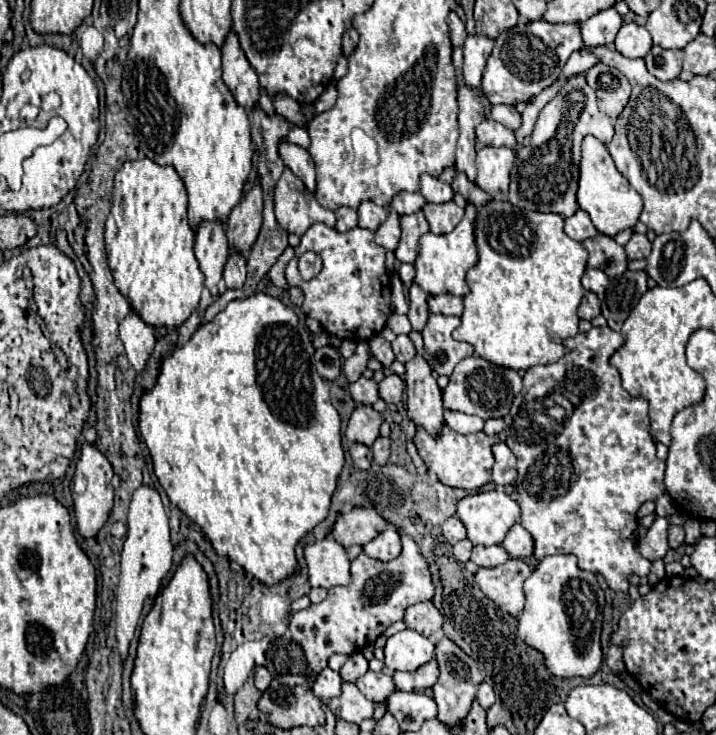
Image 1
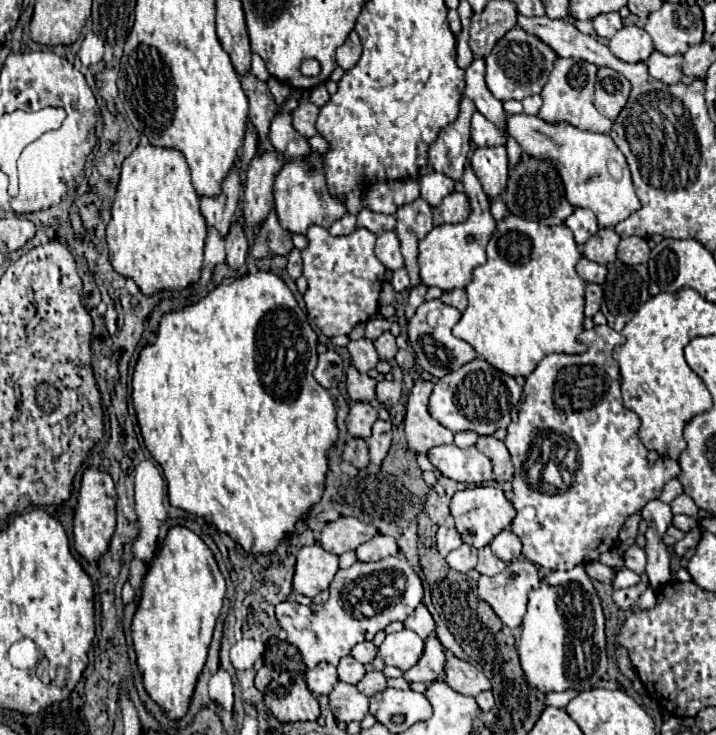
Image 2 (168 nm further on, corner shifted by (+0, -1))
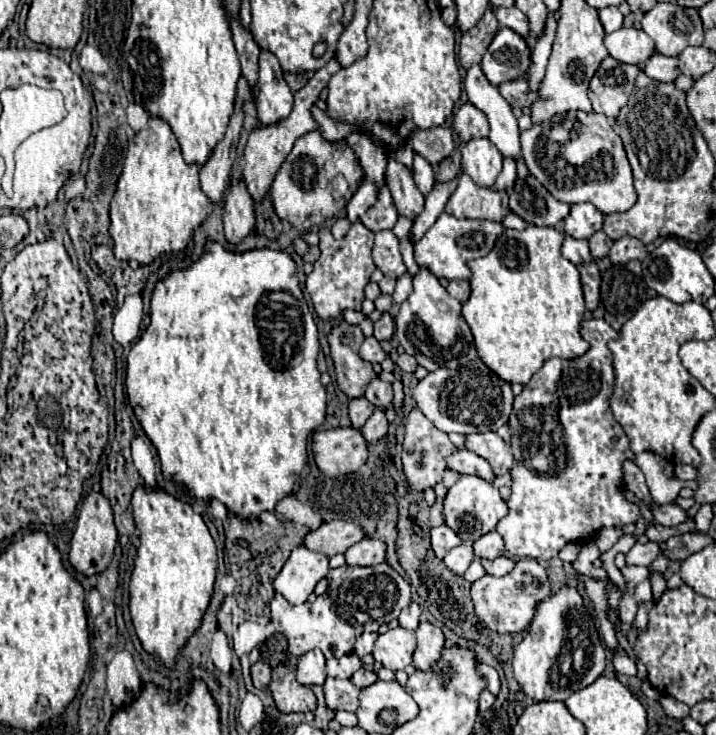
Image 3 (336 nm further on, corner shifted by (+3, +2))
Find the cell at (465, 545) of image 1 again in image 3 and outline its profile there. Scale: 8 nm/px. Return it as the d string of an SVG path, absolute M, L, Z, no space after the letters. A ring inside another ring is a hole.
M461 544L453 550L449 550L449 554L443 558L445 566L457 574L457 576L463 576L465 570L469 568L469 564L473 562L473 552L471 552L471 544Z

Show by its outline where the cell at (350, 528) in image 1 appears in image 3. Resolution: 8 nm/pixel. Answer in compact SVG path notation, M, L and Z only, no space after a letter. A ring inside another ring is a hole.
M333 520L321 524L315 532L309 532L305 536L303 546L309 550L321 552L325 556L335 556L335 554L345 554L347 548L363 540L365 534L357 524L345 522L345 520Z

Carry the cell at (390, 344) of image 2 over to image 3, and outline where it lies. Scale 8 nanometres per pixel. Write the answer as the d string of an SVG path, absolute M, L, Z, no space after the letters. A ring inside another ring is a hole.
M383 312L381 318L375 322L375 338L381 342L391 336L393 336L393 318L389 312Z

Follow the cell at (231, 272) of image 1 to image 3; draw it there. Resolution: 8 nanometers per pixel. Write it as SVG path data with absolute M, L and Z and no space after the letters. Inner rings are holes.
M239 180L235 186L229 186L229 190L225 192L223 224L225 224L225 236L231 244L241 242L253 230L255 202L247 192L245 180Z

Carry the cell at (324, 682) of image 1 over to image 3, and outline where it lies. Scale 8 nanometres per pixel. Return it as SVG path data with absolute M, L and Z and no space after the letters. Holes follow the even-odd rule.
M313 648L299 658L297 682L305 684L305 686L315 686L315 684L323 684L325 678L327 678L327 674L325 674L325 656L319 648Z

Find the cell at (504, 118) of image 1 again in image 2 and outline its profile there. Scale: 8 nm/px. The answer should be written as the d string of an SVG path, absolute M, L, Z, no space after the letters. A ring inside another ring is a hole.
M508 115L506 131L520 147L532 157L552 159L566 187L566 197L574 207L586 207L596 213L598 227L614 227L640 209L640 201L634 193L628 163L620 149L608 135L572 129L570 125L548 125L534 115Z

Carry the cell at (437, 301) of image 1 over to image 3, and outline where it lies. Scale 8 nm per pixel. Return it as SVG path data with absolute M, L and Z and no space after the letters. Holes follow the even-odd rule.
M451 280L449 286L447 286L447 292L457 298L459 302L465 302L471 294L471 286L469 286L469 280Z

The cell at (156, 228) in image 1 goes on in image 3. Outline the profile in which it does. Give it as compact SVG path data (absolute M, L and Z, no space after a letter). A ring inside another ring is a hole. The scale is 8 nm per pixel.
M151 116L145 130L139 130L135 138L129 142L129 150L125 156L123 172L117 182L117 190L111 202L111 238L115 242L115 258L119 260L137 260L139 264L153 262L159 254L179 252L191 240L191 232L209 216L211 202L207 194L199 186L199 164L187 164L181 156L181 146L171 130L171 126Z

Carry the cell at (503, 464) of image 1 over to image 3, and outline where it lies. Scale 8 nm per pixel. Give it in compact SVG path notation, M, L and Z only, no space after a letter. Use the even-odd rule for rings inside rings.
M483 432L483 434L467 434L465 448L475 452L477 456L485 458L497 476L507 474L513 466L511 448L503 442L497 432Z

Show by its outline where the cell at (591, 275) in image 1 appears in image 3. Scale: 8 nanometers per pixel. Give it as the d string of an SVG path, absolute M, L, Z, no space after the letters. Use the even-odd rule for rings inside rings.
M565 234L563 246L561 246L561 254L573 262L573 264L581 264L581 262L591 262L593 256L589 252L589 242L587 240L577 240L569 234Z

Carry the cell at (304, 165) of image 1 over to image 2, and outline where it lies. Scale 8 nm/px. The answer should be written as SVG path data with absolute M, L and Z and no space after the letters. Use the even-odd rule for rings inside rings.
M290 97L280 107L280 113L272 119L272 125L270 125L270 143L284 157L286 163L296 159L306 159L310 155L308 141L292 127L292 121L290 121L290 113L296 109L296 105L298 101Z

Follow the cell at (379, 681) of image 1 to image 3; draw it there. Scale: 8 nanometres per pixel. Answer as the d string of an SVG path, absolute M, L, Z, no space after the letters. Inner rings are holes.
M361 668L357 670L353 676L351 676L351 682L357 686L357 688L365 688L369 684L373 684L377 680L377 674L373 670L367 670L367 668Z

